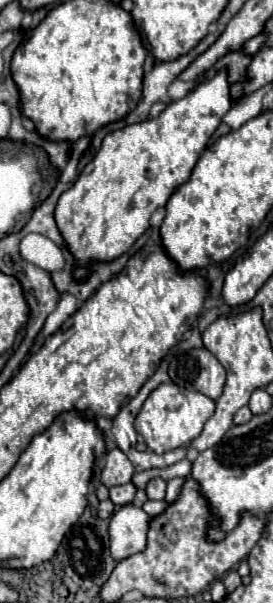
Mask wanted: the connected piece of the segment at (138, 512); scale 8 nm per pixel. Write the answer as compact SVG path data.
M123 505L113 513L109 523L109 551L115 561L145 549L149 519L151 517L135 505Z

